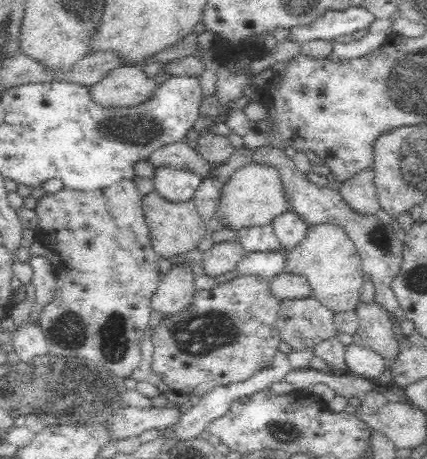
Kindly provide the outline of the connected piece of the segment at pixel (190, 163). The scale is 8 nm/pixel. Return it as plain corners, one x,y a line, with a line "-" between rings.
180,141
154,151
149,160
157,167
167,166
190,171
202,177
203,180
217,177
217,171
215,171
217,164
208,162
198,151

